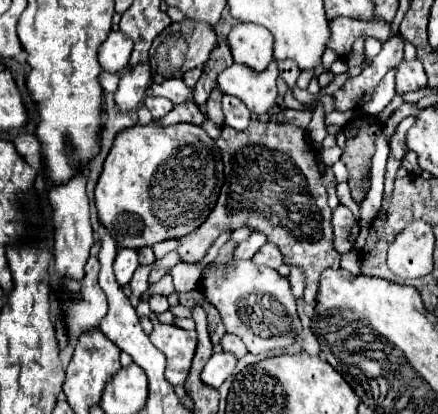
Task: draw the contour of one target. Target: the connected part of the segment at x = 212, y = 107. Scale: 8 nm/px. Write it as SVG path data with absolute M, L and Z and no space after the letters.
M215 88L215 90L211 92L207 104L205 104L205 114L207 114L207 118L213 120L217 126L223 126L223 120L225 120L225 116L221 114L221 96L223 96L223 92L221 92L219 88Z

